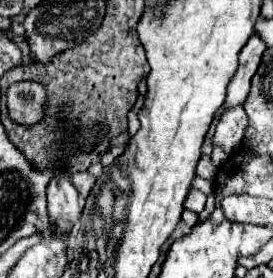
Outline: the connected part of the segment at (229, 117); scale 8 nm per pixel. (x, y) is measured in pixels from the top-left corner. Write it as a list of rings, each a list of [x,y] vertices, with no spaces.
[[[231,107],[231,111],[225,111],[215,127],[213,143],[221,145],[227,155],[235,153],[241,145],[243,131],[247,129],[247,113],[241,107]]]

